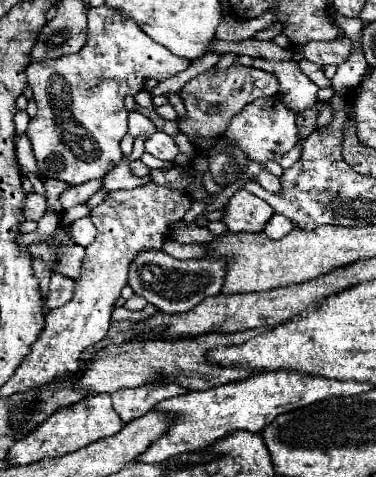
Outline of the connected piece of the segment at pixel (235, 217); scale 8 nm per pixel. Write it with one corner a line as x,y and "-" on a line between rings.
238,189
228,203
222,207
222,223
230,231
262,231
268,219
274,215
274,209
260,197

